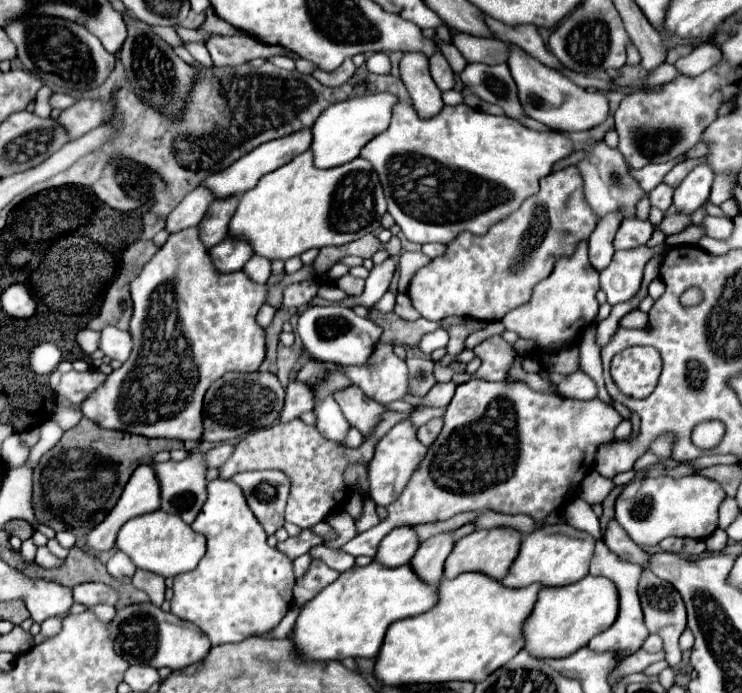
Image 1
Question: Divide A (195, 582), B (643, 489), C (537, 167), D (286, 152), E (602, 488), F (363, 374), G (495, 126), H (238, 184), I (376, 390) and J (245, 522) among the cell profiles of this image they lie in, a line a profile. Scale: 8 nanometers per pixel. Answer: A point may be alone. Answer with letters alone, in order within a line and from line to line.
A J
B
C G
D H
E
F I

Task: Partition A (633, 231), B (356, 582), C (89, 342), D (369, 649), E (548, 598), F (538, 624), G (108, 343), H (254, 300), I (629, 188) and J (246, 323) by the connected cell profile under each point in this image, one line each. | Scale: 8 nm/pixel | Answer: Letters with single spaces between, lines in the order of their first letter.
A
B D
C
E F
G
H J
I

